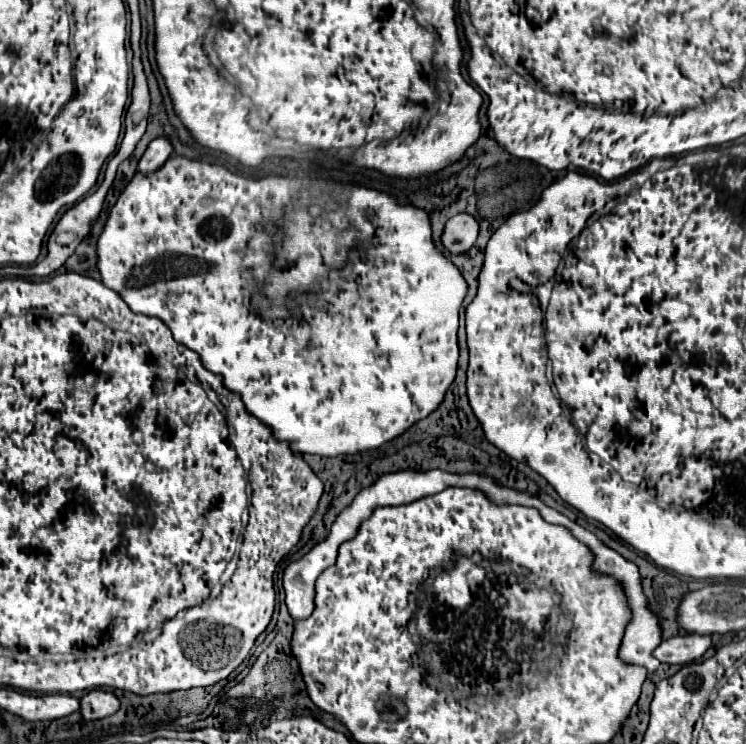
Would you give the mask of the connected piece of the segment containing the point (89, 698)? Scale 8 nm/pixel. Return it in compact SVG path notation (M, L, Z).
M91 690L81 698L81 714L85 720L101 720L105 716L111 716L119 710L121 702L113 692L105 690Z

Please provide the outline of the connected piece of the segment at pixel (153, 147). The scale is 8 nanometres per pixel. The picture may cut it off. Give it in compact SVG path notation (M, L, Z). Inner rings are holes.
M159 136L155 140L151 140L149 148L145 150L143 158L139 160L139 172L143 174L149 174L149 172L155 172L161 164L165 164L165 160L171 156L173 152L173 146L171 146L171 140L165 138L165 136Z

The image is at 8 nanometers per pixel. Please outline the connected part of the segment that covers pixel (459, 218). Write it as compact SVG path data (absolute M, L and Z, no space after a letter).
M471 214L453 216L443 232L443 246L451 254L461 254L469 250L479 236L479 222Z

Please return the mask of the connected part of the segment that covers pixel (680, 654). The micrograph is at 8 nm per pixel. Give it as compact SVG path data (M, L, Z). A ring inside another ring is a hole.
M687 634L663 640L659 648L653 652L653 656L669 664L689 664L699 660L709 648L711 648L711 636Z

